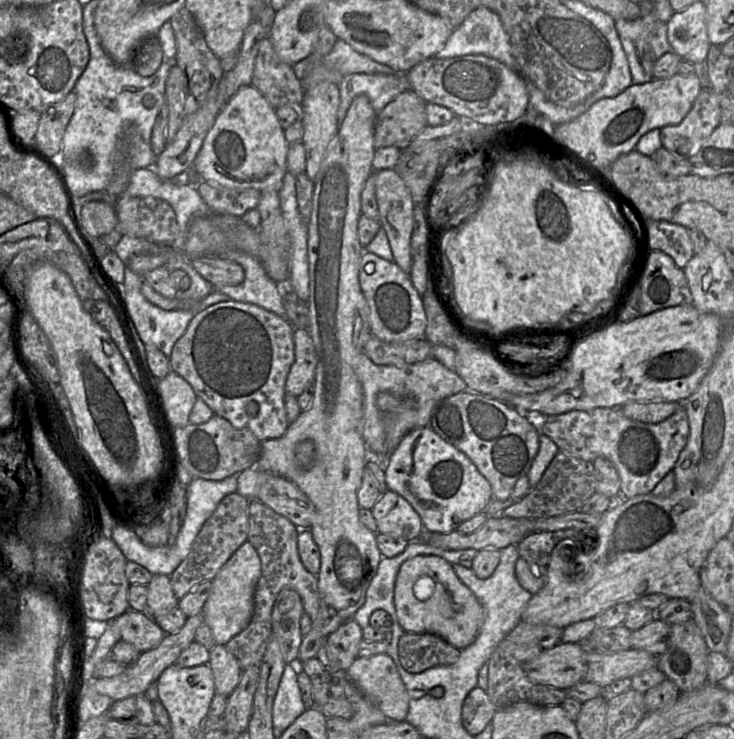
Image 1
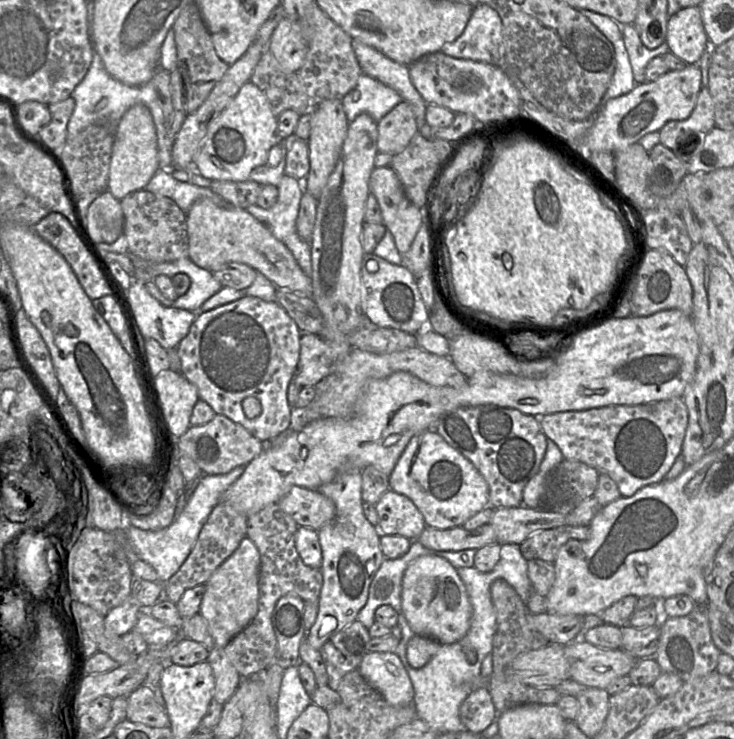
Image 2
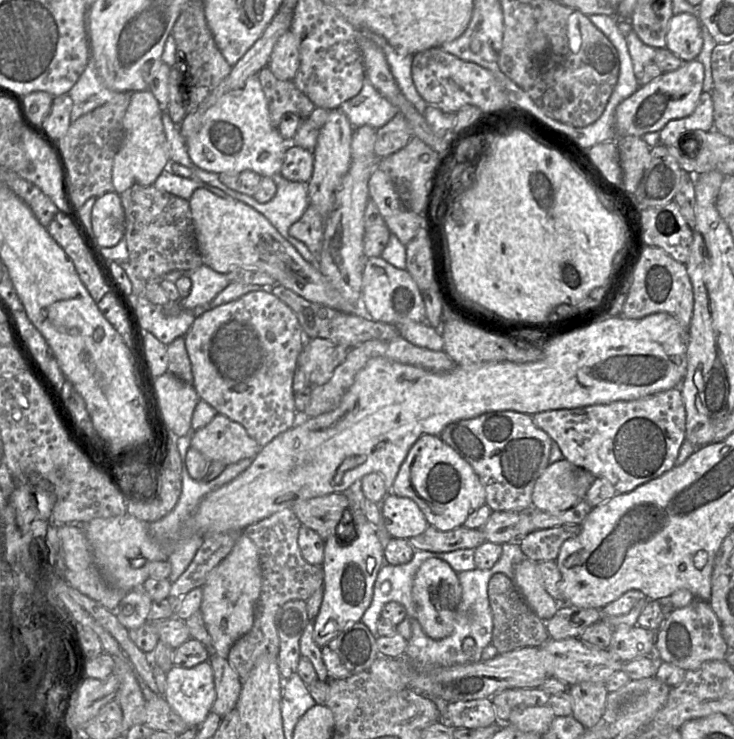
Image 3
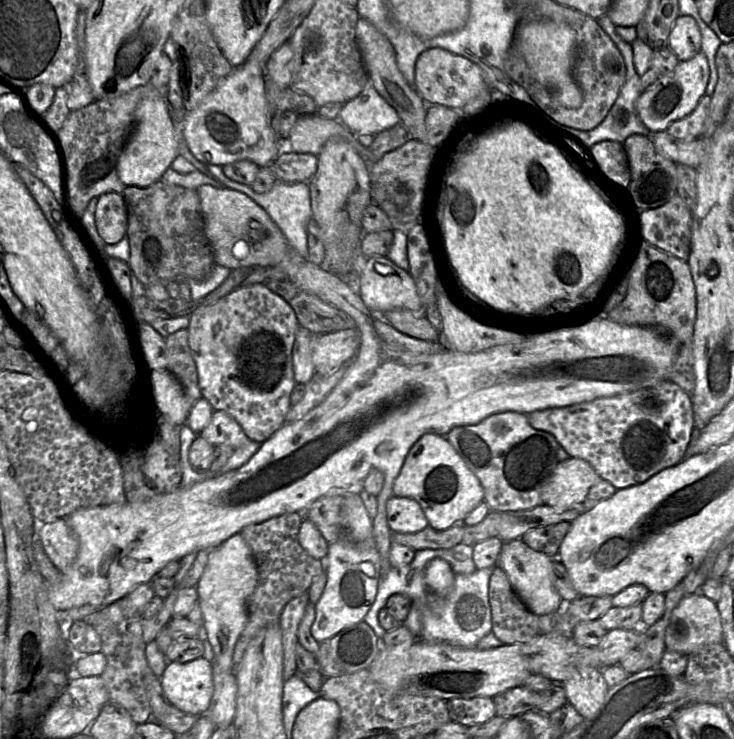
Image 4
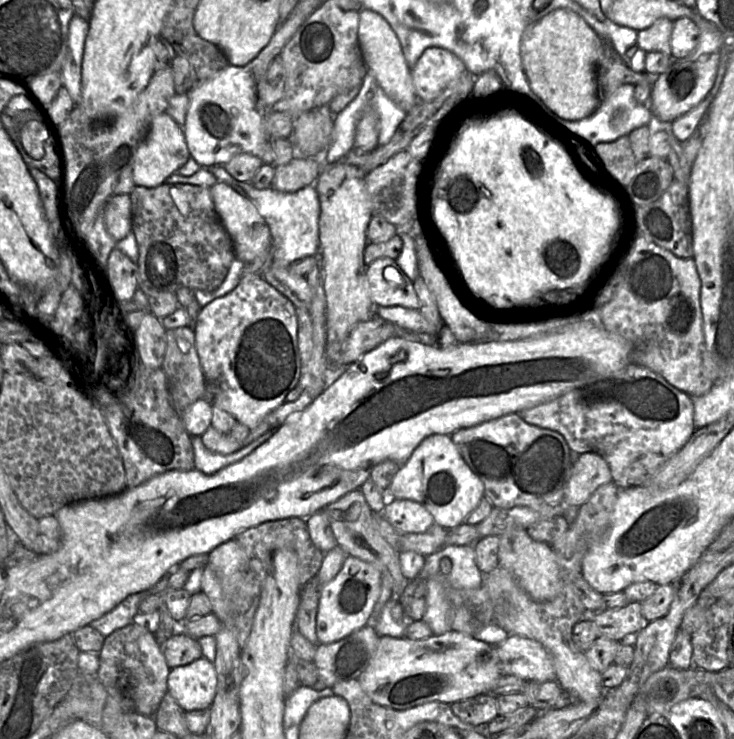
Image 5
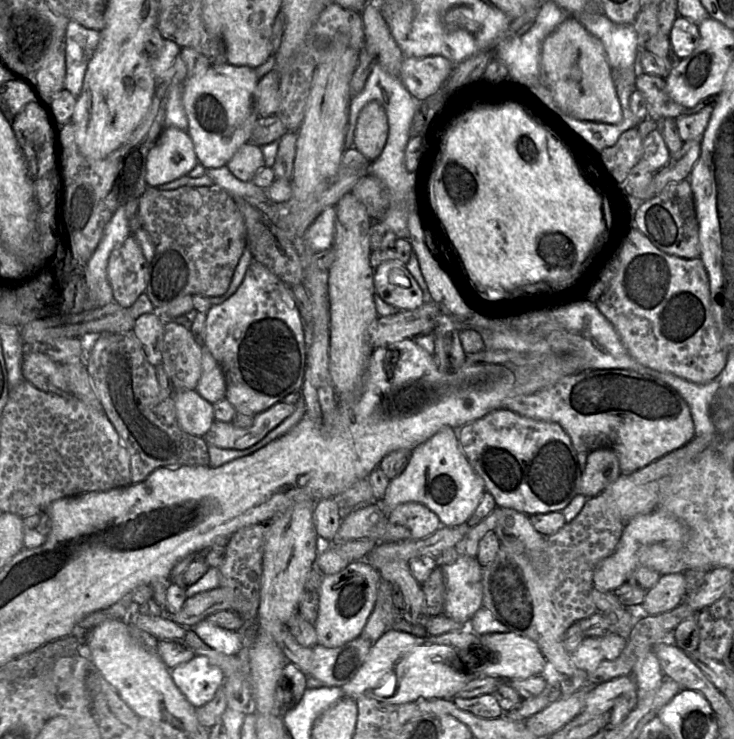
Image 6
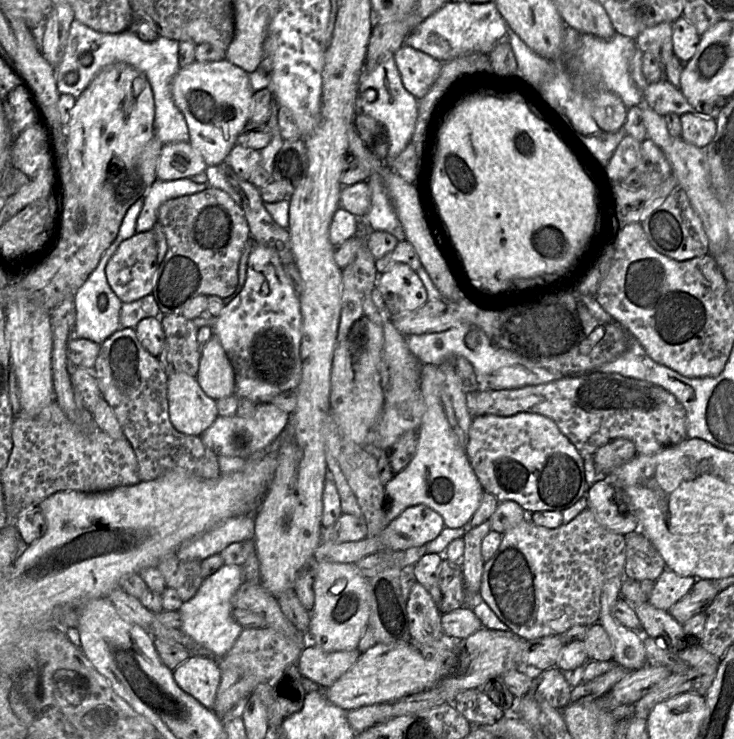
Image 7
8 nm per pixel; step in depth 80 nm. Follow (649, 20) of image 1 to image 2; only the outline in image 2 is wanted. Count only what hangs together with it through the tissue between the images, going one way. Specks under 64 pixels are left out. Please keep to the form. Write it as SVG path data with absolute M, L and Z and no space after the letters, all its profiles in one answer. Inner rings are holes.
M633 24L621 25L622 36L629 61L632 68L633 78L636 84L646 82L645 70L647 64L655 57L669 52L669 47L664 41L655 49L648 49L643 45L639 34Z

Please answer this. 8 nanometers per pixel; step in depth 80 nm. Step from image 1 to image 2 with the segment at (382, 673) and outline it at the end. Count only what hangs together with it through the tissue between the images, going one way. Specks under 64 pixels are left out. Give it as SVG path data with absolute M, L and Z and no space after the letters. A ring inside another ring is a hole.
M368 652L357 671L389 704L404 706L413 702L413 685L396 653Z

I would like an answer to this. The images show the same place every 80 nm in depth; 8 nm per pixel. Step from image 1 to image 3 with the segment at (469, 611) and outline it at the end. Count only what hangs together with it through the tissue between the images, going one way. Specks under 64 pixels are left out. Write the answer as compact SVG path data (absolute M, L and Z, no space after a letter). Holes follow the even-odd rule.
M429 558L422 563L414 578L412 598L417 620L428 637L439 640L453 632L461 597L458 575L447 562Z

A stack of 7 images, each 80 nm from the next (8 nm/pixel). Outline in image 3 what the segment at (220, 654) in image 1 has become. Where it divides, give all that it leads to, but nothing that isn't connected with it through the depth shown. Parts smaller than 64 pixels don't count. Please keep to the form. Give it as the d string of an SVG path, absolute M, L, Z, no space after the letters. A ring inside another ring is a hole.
M213 653L209 658L214 676L215 700L211 711L224 717L232 711L239 698L242 680L226 658Z

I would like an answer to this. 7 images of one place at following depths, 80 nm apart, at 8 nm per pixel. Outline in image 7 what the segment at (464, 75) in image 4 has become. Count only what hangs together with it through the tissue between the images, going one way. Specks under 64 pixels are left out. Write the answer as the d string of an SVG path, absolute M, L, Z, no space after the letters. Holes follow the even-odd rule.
M407 45L394 53L394 60L404 88L417 100L434 84L443 63Z

